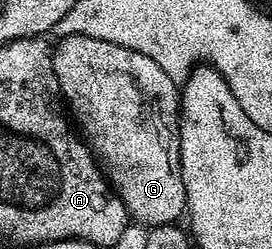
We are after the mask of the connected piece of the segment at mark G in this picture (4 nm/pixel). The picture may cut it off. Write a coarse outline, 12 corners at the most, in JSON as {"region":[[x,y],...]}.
{"region":[[91,36],[54,48],[131,221],[181,221],[179,85]]}

